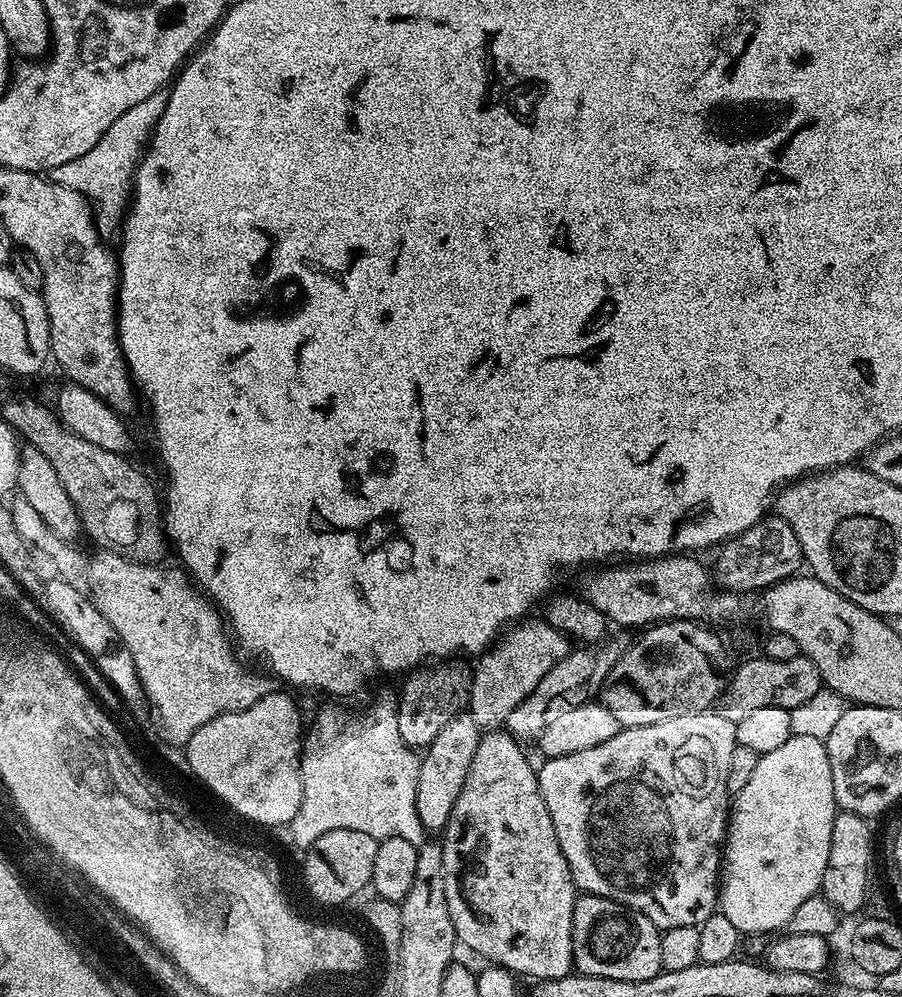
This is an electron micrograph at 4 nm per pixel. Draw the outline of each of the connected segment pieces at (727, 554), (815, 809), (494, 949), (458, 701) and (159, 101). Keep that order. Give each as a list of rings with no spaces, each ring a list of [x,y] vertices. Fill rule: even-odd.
[[[775,514],[765,515],[750,530],[738,534],[733,540],[723,545],[720,557],[716,560],[714,580],[723,591],[737,594],[759,593],[771,588],[773,584],[780,584],[801,571],[804,564],[802,546],[798,542],[798,534],[790,530],[790,526]]]
[[[793,735],[786,742],[782,742],[782,746],[778,746],[778,750],[770,750],[761,755],[758,767],[755,768],[754,774],[750,778],[750,783],[742,789],[742,794],[738,794],[731,801],[726,843],[722,849],[722,871],[718,881],[718,910],[726,918],[730,918],[731,924],[741,934],[772,932],[775,928],[782,927],[783,924],[785,927],[791,921],[794,910],[798,910],[798,906],[802,906],[802,902],[806,902],[806,898],[817,895],[821,891],[826,862],[830,858],[830,838],[834,830],[834,818],[837,811],[834,798],[834,778],[830,774],[830,758],[825,741]]]
[[[488,730],[481,735],[478,750],[474,750],[474,762],[470,762],[470,774],[466,774],[466,786],[462,786],[462,794],[458,794],[458,802],[454,802],[454,810],[448,819],[448,825],[442,833],[444,853],[442,862],[446,866],[446,906],[450,906],[450,922],[454,922],[457,941],[464,944],[472,952],[485,956],[485,961],[506,968],[517,977],[533,976],[533,981],[557,980],[574,972],[574,929],[576,926],[576,898],[578,889],[570,874],[570,866],[562,854],[562,846],[558,846],[558,834],[554,834],[554,822],[550,822],[550,810],[546,810],[546,802],[542,798],[540,777],[537,769],[532,768],[528,756],[523,752],[521,741],[507,730]]]
[[[442,665],[422,666],[411,671],[404,678],[402,692],[397,697],[398,730],[402,740],[413,750],[427,748],[452,718],[467,709],[471,688],[469,669]]]
[[[167,91],[150,94],[150,98],[145,98],[143,102],[138,102],[138,106],[133,106],[131,110],[126,110],[126,114],[120,115],[110,125],[110,130],[106,130],[106,134],[98,138],[98,146],[86,150],[82,158],[74,158],[63,166],[54,166],[50,173],[53,184],[66,186],[87,198],[95,209],[94,219],[101,237],[115,237],[123,229],[136,168],[140,165],[144,149],[148,147],[148,137],[151,136],[152,129],[155,128],[158,118],[162,118],[162,110],[166,110],[167,101]]]

